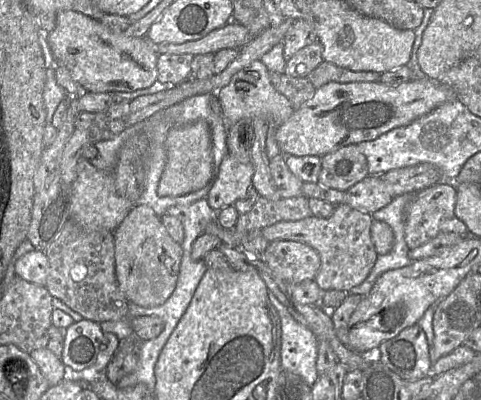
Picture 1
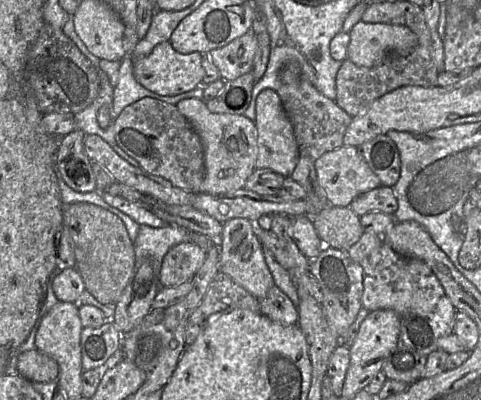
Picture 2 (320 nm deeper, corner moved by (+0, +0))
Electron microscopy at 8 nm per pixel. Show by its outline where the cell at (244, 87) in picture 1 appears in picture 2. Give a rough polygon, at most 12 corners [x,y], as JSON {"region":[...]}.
{"region":[[256,98],[256,168],[290,177],[299,152],[281,99]]}

